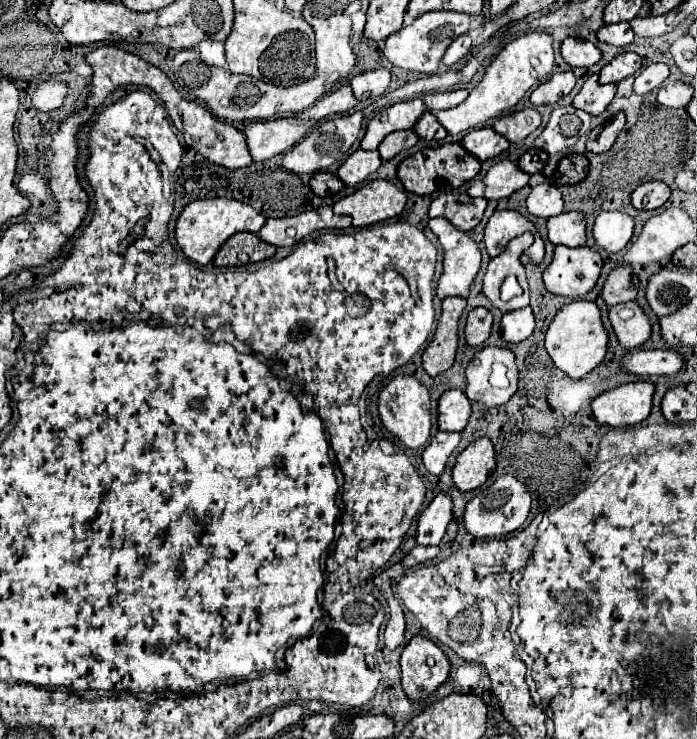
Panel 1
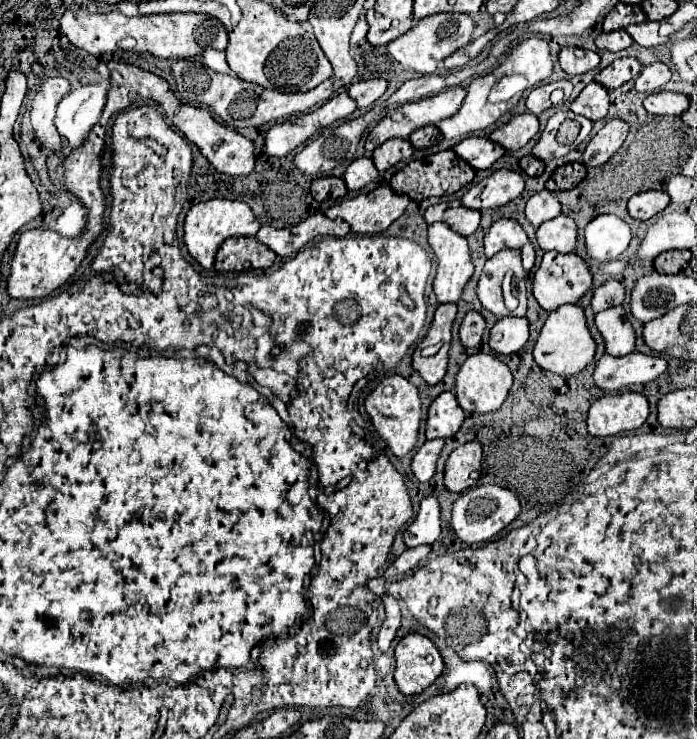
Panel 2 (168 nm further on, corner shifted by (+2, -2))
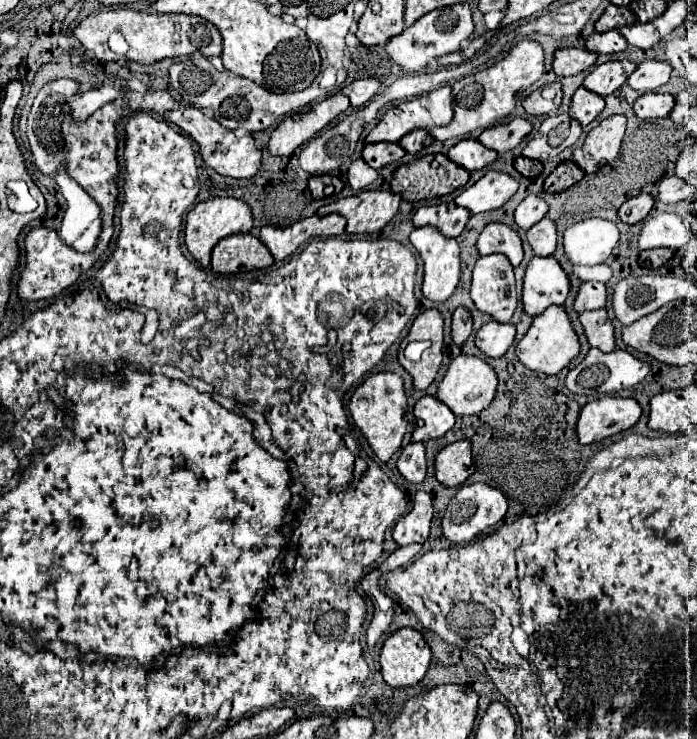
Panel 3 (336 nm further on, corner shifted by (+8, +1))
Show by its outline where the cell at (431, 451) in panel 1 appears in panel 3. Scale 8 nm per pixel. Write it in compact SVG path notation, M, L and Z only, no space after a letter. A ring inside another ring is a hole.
M409 443L401 457L397 459L397 469L399 473L409 481L409 483L423 483L427 475L427 465L425 465L425 445L423 443Z

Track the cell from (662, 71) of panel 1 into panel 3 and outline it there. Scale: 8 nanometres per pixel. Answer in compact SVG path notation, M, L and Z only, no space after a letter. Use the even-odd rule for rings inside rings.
M643 61L631 73L627 85L641 93L651 93L669 81L671 71L673 71L671 65L665 61Z

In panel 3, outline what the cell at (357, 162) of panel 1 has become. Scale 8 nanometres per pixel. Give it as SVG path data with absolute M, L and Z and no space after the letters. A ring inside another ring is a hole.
M363 159L353 161L351 167L349 167L349 173L347 173L347 179L349 179L349 185L353 187L353 191L365 189L365 187L371 185L377 177L379 177L379 173L377 173L373 167L369 167Z

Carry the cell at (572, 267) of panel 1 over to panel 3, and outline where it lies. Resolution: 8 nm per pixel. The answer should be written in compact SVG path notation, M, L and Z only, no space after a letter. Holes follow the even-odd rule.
M533 257L525 269L523 311L531 317L549 305L563 305L569 293L569 279L553 257Z

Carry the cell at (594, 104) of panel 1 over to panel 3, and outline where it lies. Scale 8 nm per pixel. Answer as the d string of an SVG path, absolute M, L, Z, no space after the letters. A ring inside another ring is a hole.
M579 87L573 95L573 101L571 101L571 109L569 109L569 115L573 119L577 119L583 127L589 125L605 107L605 101L603 97L587 91L585 87Z

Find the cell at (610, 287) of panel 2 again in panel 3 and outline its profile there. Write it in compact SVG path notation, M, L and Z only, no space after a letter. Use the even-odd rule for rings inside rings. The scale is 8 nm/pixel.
M597 281L581 283L573 309L577 313L593 311L593 309L603 309L605 307L605 297L607 297L607 291L605 291L603 283L597 283Z

